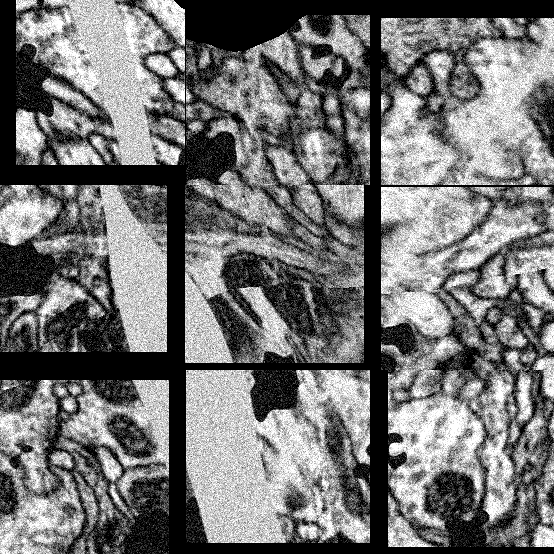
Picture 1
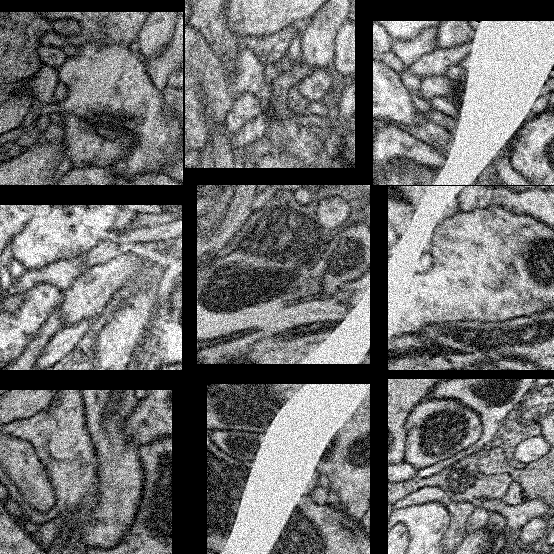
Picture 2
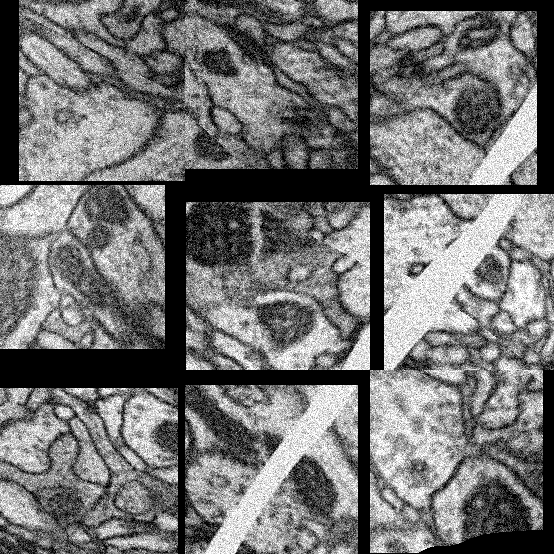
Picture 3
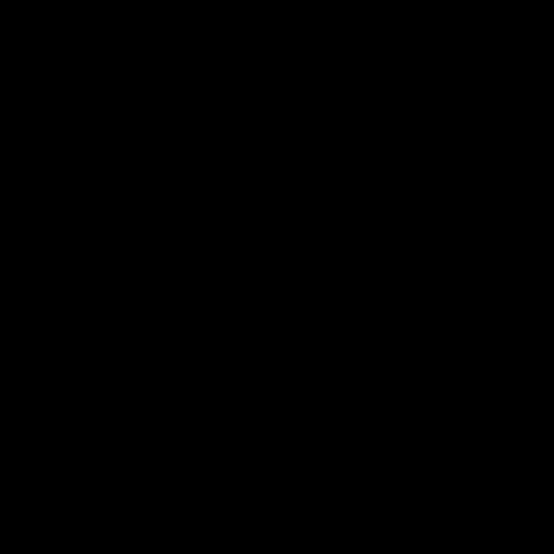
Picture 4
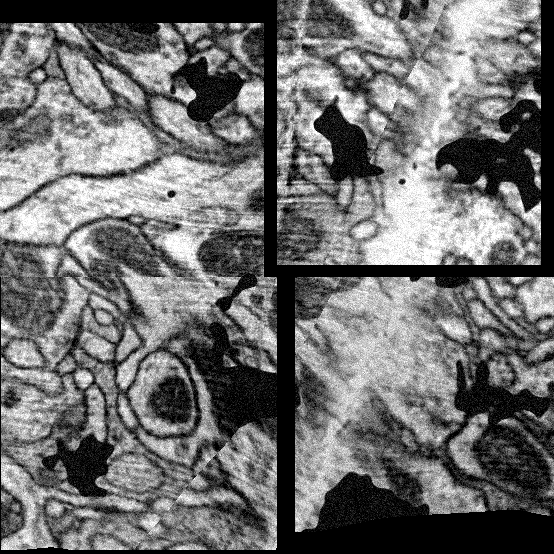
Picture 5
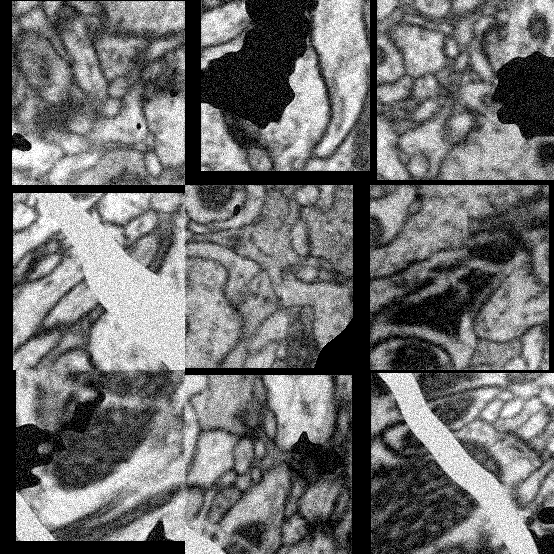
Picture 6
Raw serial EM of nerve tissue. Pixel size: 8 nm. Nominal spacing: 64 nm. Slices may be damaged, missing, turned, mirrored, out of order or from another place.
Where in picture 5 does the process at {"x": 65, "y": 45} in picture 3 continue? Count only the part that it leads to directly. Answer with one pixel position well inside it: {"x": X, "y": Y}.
{"x": 121, "y": 84}

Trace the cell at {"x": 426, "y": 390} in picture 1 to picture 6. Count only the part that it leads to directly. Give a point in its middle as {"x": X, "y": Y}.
{"x": 417, "y": 167}

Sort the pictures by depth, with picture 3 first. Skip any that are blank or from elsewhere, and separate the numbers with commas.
3, 5, 6, 2, 1

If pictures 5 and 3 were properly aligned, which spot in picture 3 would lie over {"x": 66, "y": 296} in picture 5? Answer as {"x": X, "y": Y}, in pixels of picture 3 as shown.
{"x": 38, "y": 301}

